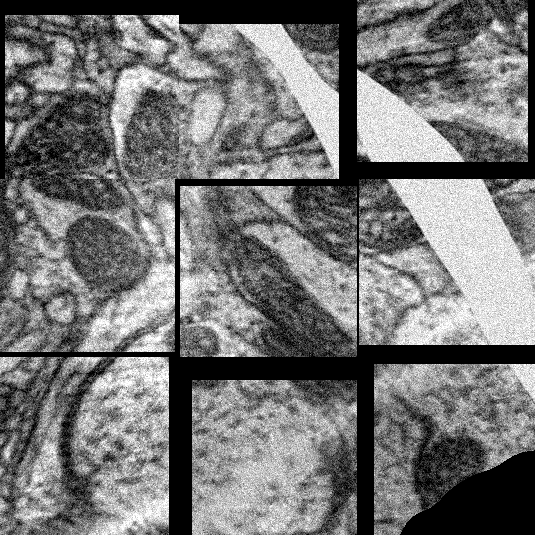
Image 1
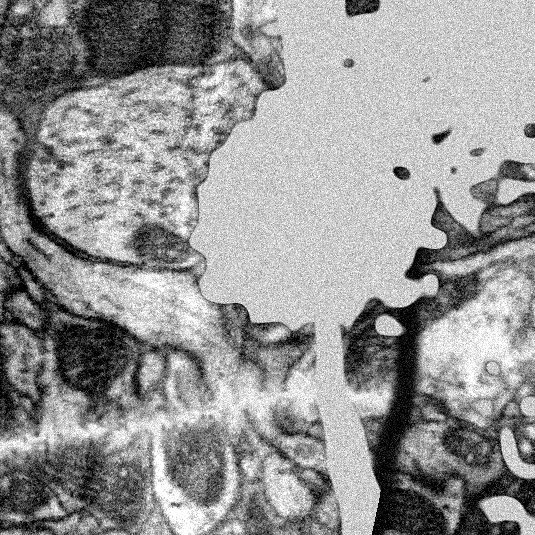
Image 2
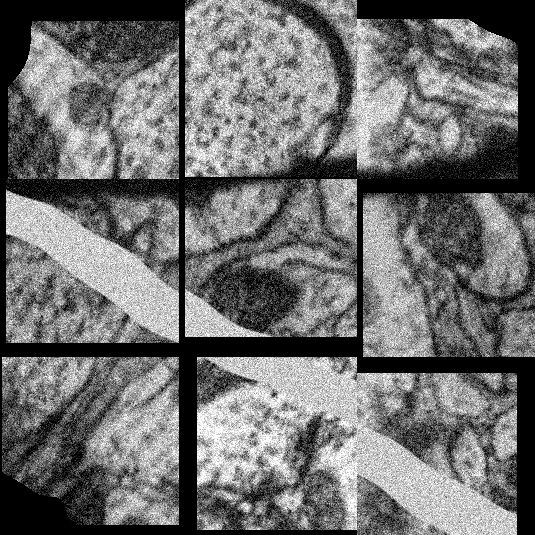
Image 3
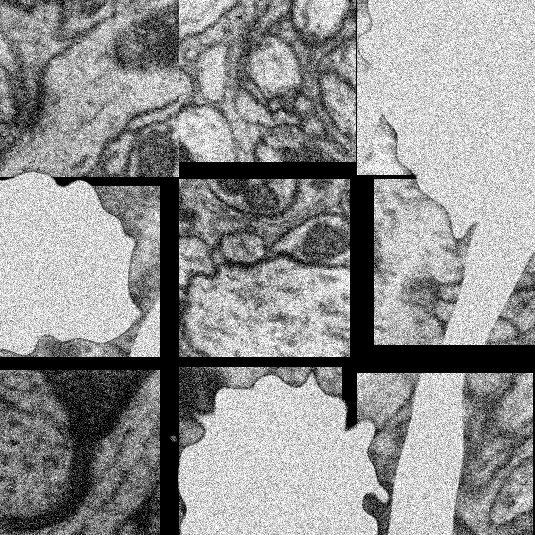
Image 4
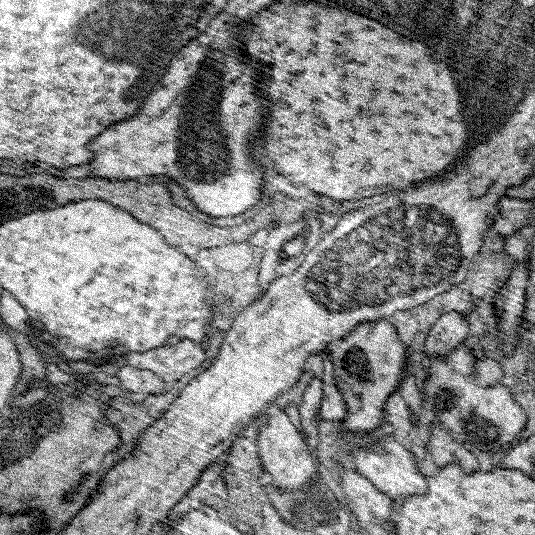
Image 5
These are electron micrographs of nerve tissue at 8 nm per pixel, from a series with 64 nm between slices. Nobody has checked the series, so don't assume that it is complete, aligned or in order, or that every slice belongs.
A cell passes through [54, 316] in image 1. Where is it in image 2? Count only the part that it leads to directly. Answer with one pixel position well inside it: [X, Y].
[19, 306]

